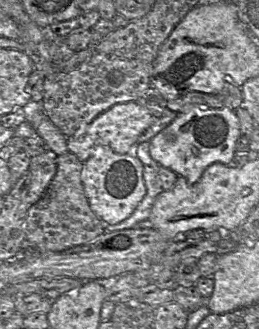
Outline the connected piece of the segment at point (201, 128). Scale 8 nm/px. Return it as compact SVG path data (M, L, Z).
M193 108L185 113L177 113L177 117L171 124L149 141L150 156L161 167L172 170L178 176L184 177L188 183L194 184L210 165L214 163L227 165L233 160L240 134L239 120L235 111L229 108Z

